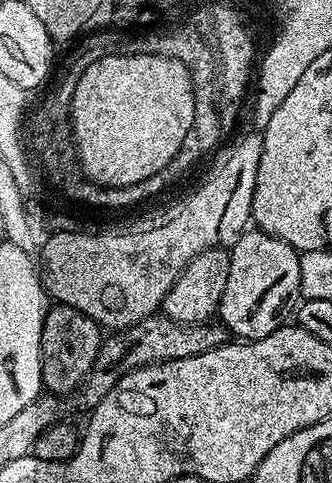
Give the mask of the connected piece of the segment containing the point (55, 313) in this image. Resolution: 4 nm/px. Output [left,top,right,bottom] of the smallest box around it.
[41,303,102,393]

